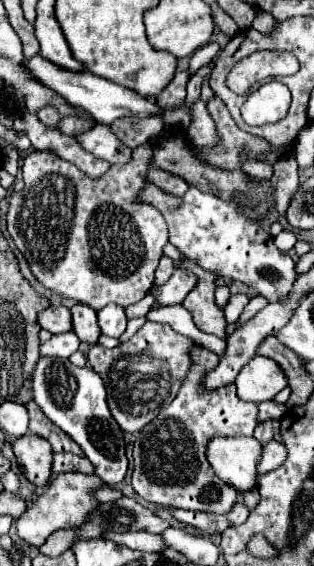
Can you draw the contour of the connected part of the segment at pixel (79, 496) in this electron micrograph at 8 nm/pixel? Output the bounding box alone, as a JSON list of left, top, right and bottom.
[16,472,104,546]

